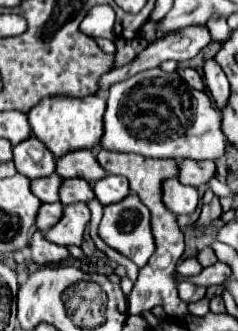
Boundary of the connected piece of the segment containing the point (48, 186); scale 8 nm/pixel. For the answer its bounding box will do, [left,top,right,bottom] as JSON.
[32,174,62,202]

